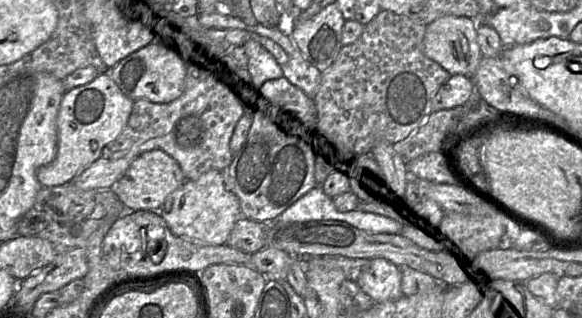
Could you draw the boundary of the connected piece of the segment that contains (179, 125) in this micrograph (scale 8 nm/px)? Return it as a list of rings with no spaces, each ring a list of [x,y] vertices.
[[[218,63],[186,65],[182,94],[169,103],[135,100],[119,136],[103,148],[97,160],[70,182],[83,190],[110,189],[135,158],[154,149],[163,150],[173,157],[186,180],[196,180],[210,170],[223,171],[233,159],[229,143],[240,117],[239,88]]]

